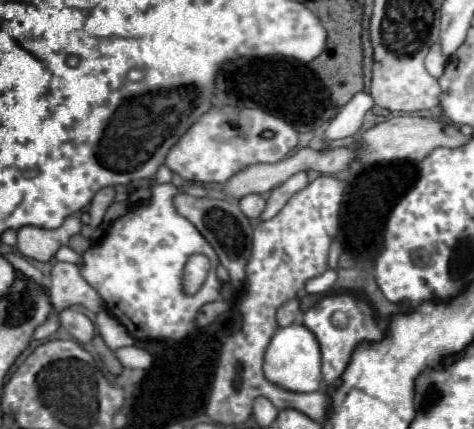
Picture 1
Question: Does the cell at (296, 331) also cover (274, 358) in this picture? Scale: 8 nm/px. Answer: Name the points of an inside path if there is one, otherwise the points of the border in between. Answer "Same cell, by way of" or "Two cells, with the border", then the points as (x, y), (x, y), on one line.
Same cell, by way of (287, 345)

